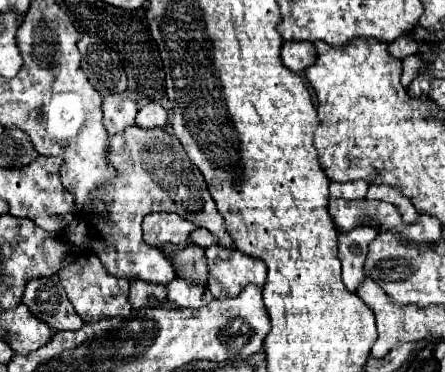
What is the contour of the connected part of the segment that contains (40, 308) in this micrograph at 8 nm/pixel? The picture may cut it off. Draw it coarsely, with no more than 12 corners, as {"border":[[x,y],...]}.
{"border":[[57,274],[27,284],[23,304],[53,330],[79,330]]}

